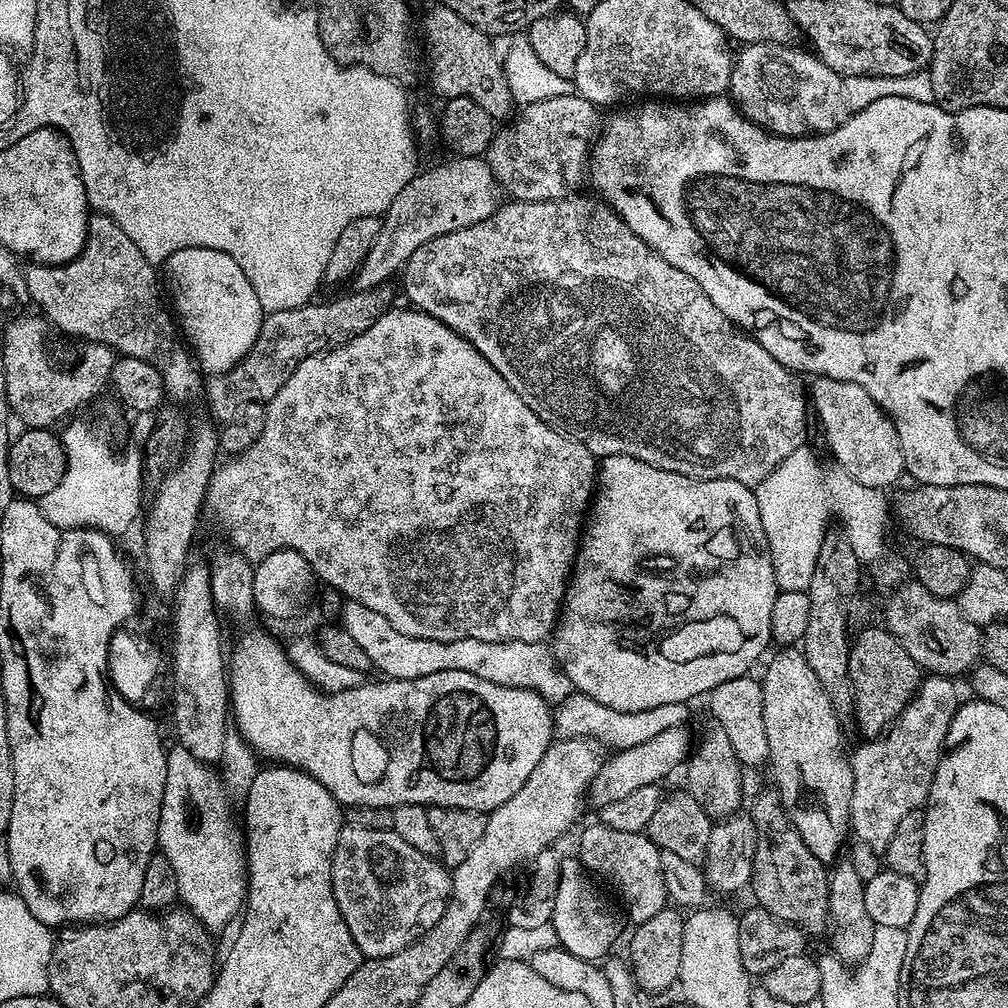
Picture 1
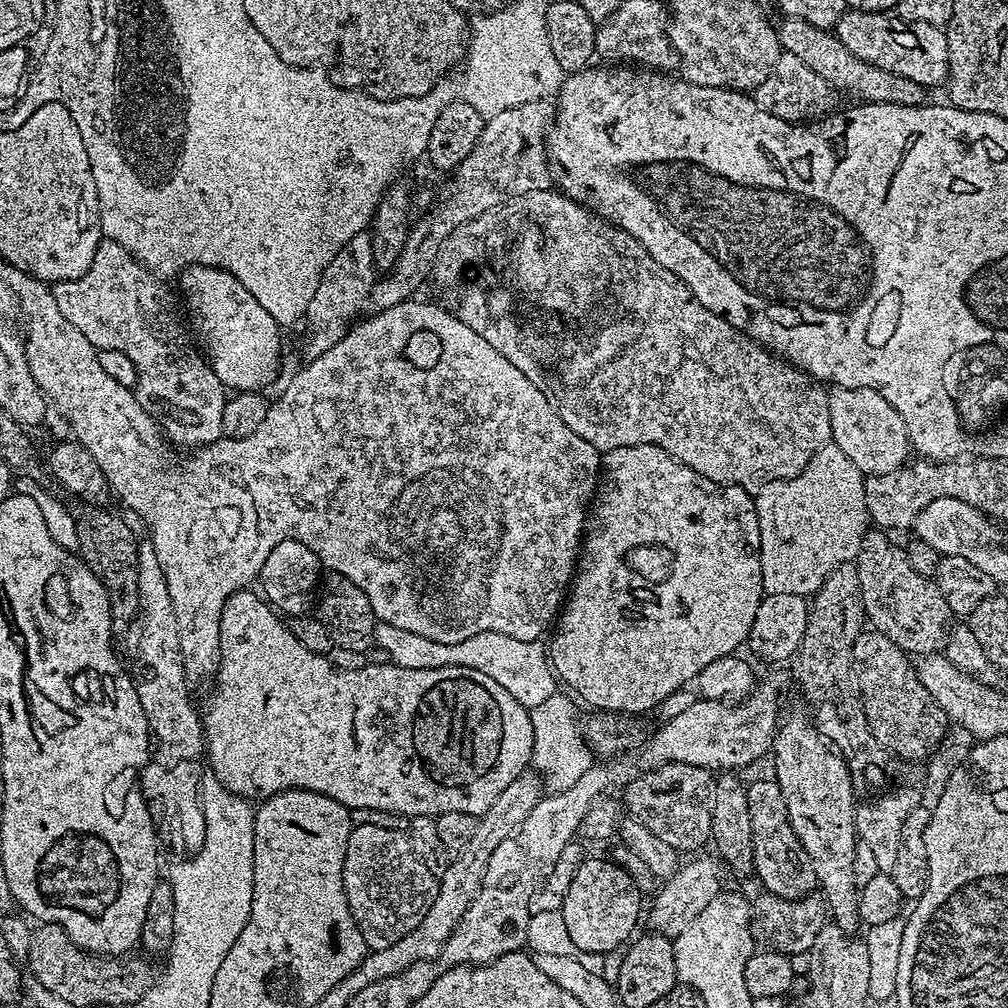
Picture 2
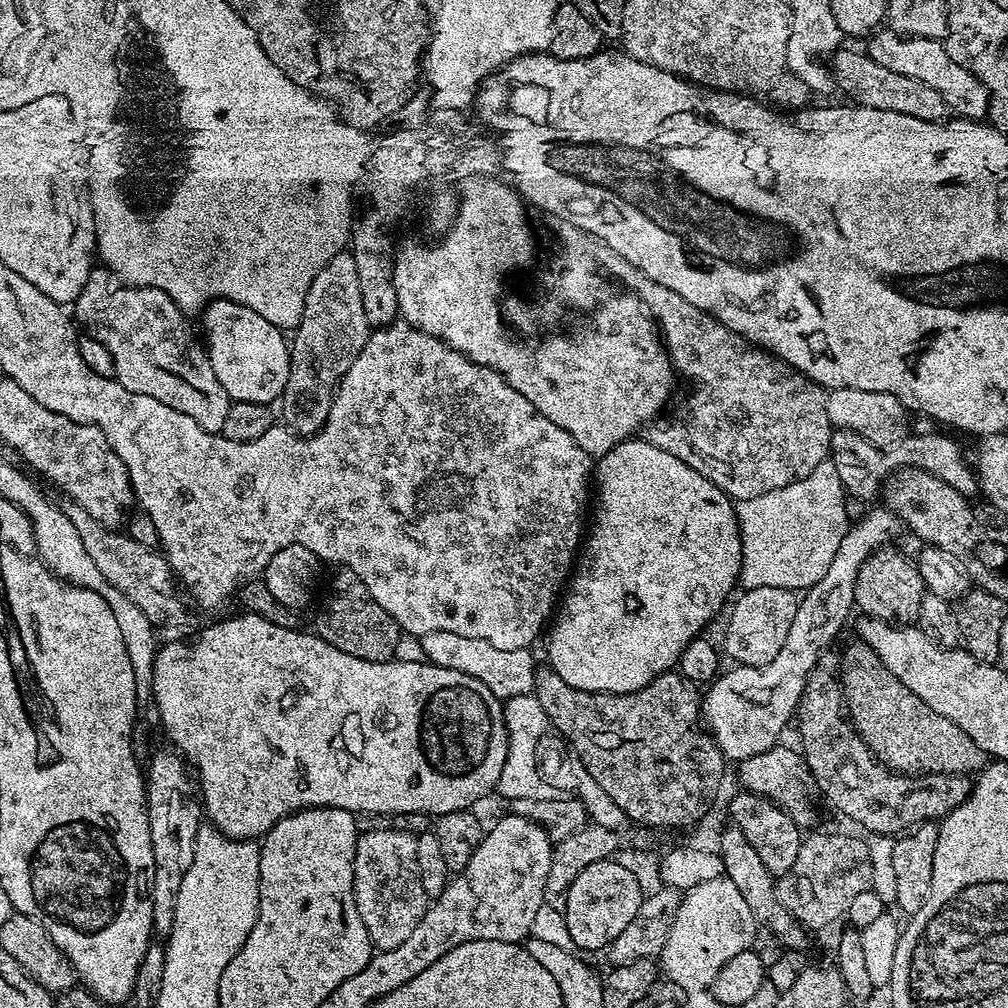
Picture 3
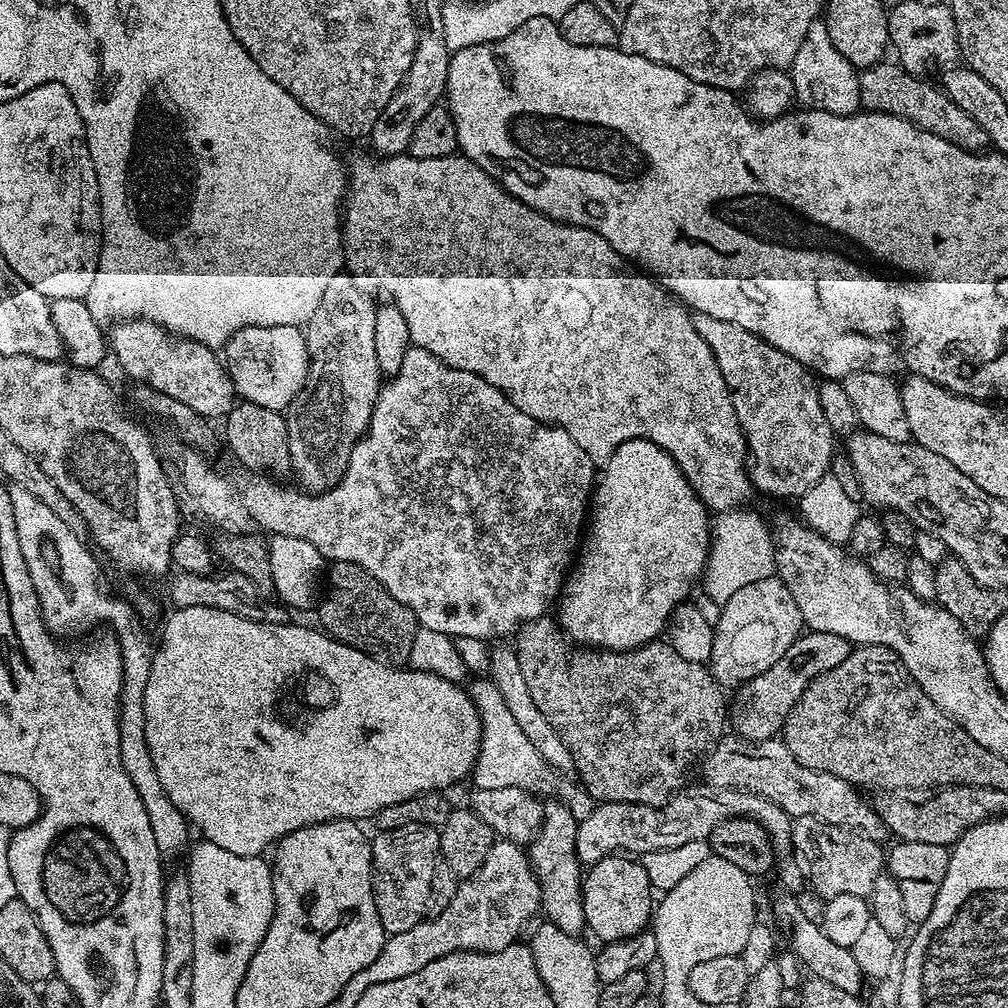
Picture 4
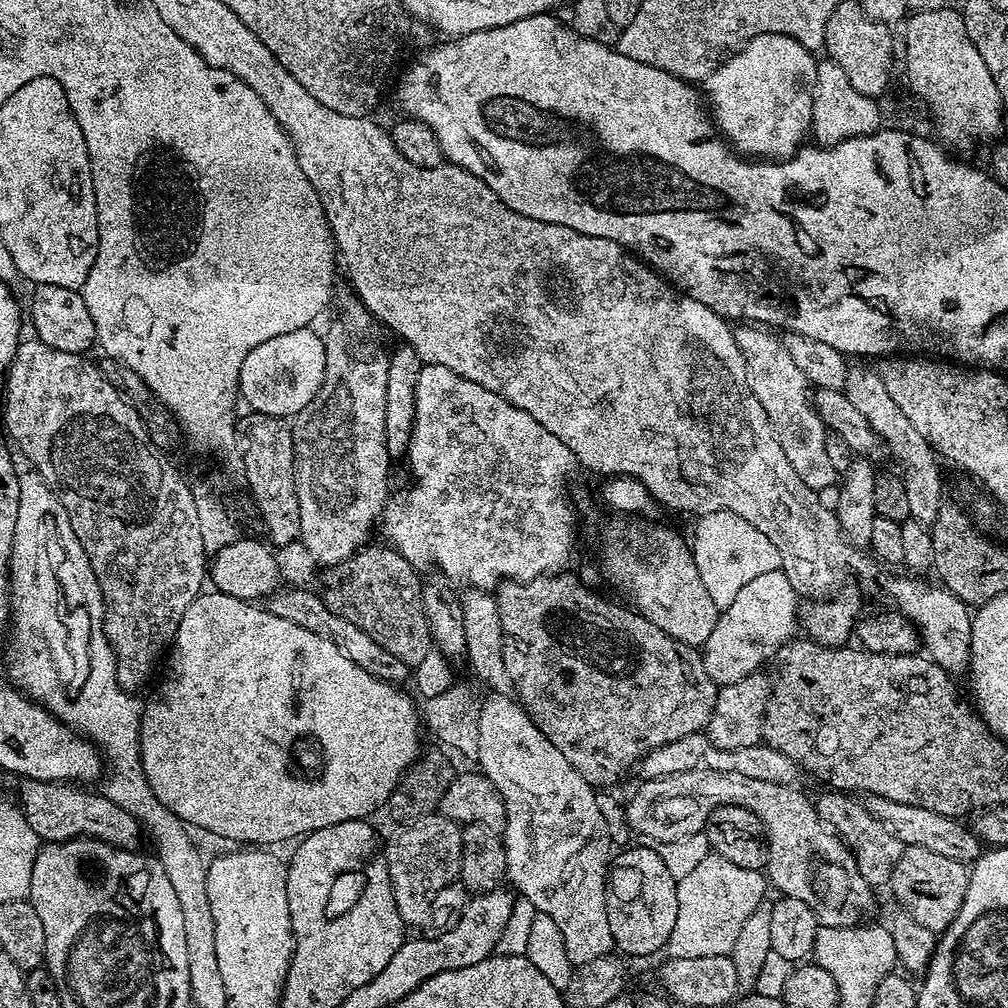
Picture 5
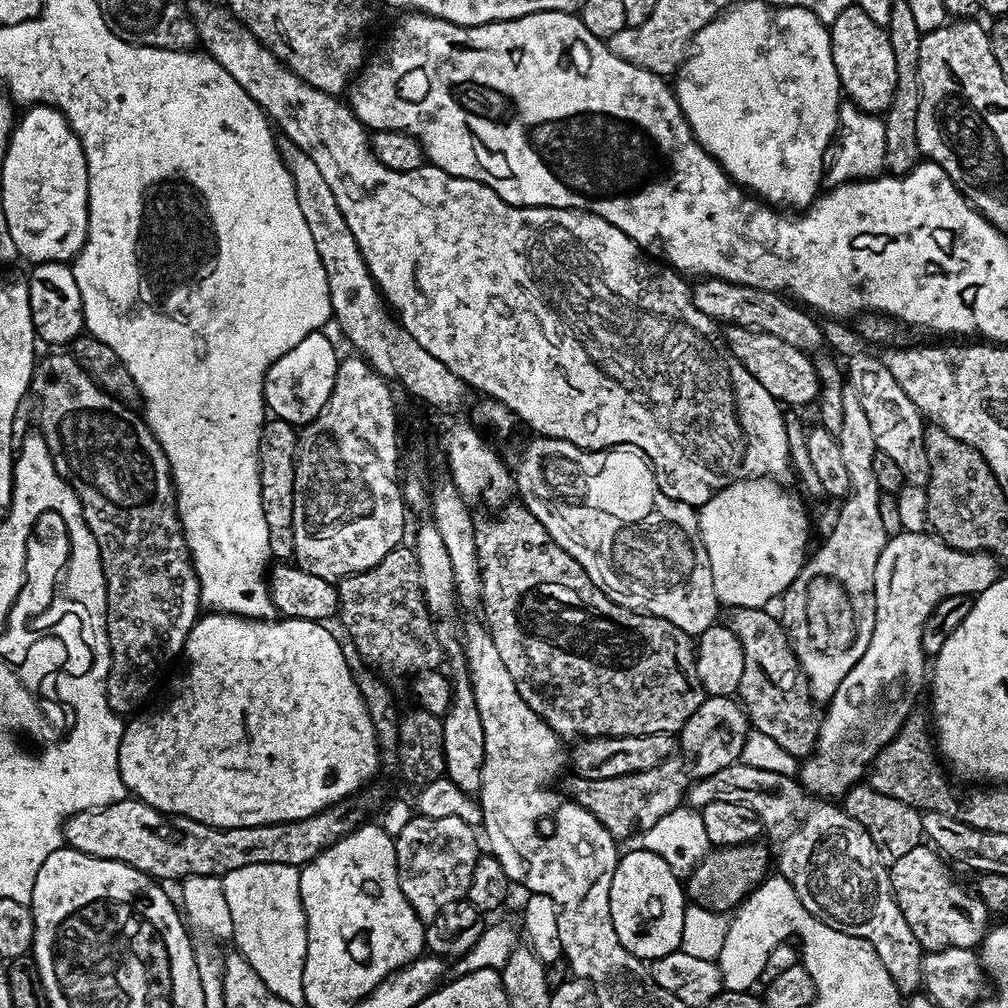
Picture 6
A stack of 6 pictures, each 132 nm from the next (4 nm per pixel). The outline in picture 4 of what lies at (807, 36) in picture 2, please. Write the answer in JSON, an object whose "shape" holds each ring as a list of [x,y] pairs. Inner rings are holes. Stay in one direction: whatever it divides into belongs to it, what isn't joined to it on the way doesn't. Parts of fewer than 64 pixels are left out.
{"shape":[[[881,62],[863,69],[860,78],[860,103],[867,111],[885,112],[894,118],[909,120],[921,132],[929,132],[938,138],[946,138],[968,152],[980,152],[989,147],[988,135],[962,106],[958,106],[939,87],[927,84],[919,75],[907,72],[899,63]]]}

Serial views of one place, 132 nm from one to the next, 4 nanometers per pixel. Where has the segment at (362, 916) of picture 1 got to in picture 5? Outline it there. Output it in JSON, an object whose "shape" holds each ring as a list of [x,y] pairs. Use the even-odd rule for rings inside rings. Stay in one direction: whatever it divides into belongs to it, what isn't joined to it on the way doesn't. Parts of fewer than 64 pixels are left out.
{"shape":[[[439,814],[423,816],[399,825],[400,828],[383,845],[384,861],[390,874],[390,886],[394,894],[394,902],[398,906],[398,914],[409,929],[423,929],[430,922],[430,902],[434,902],[434,894],[446,886],[457,883],[462,862],[461,825],[450,818]]]}

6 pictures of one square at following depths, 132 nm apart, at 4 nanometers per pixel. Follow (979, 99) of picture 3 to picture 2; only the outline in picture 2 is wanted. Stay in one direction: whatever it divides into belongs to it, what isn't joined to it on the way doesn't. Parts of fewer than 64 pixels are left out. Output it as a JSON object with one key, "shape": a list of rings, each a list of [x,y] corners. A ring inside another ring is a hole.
{"shape":[[[845,10],[837,22],[834,34],[862,62],[902,74],[914,82],[931,86],[947,81],[950,76],[948,62],[948,33],[944,28],[926,22],[908,24],[892,12],[853,12]]]}

